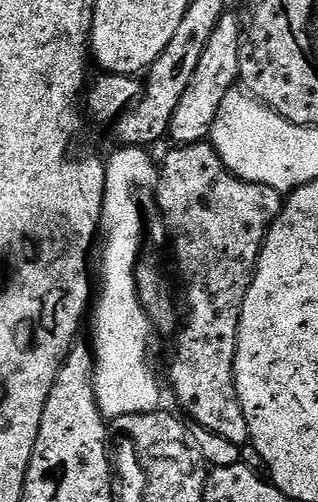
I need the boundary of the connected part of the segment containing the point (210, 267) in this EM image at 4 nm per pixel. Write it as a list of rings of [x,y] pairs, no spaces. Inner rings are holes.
[[[210,142],[194,143],[188,147],[176,146],[171,150],[175,151],[169,152],[163,163],[155,199],[163,210],[161,218],[167,224],[170,246],[175,246],[175,259],[187,282],[187,303],[191,306],[187,324],[183,332],[182,327],[178,332],[179,344],[175,347],[175,360],[171,363],[171,387],[175,390],[176,401],[183,406],[182,414],[195,427],[203,427],[225,441],[243,445],[250,440],[251,434],[235,388],[235,350],[239,340],[239,322],[255,268],[259,266],[259,254],[267,240],[267,231],[283,211],[285,199],[269,185],[237,178],[224,165]]]

